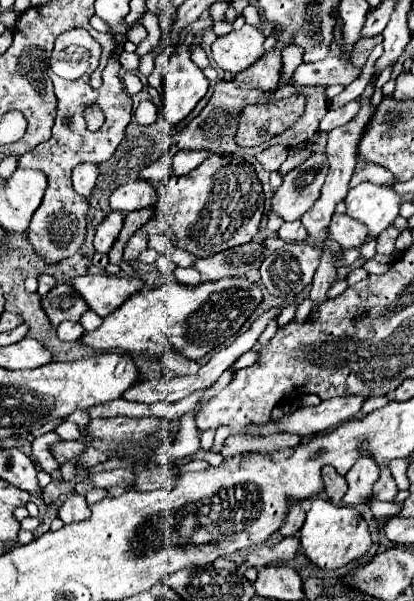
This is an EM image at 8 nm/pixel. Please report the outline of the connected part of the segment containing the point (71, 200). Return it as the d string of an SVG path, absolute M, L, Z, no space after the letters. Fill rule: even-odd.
M111 55L107 61L107 67L103 69L101 89L89 87L89 73L85 73L77 81L65 81L65 79L57 77L51 69L51 57L48 63L48 75L55 85L55 95L59 101L57 103L57 119L53 125L53 137L45 143L37 145L35 149L23 153L17 161L17 167L35 169L35 171L45 173L45 177L47 177L47 189L43 195L43 203L31 219L27 237L31 241L31 245L35 247L35 251L39 253L39 257L45 263L53 265L53 263L73 257L79 251L79 247L83 245L85 233L87 233L89 205L87 205L87 199L81 197L79 193L75 193L75 189L73 189L73 183L71 183L73 167L77 167L79 163L99 165L99 163L105 163L115 153L115 149L121 143L121 139L125 137L125 129L131 121L131 97L123 91L123 85L119 79L117 55ZM93 103L97 103L97 107L105 115L105 125L97 131L89 131L87 121L85 121L85 111Z

